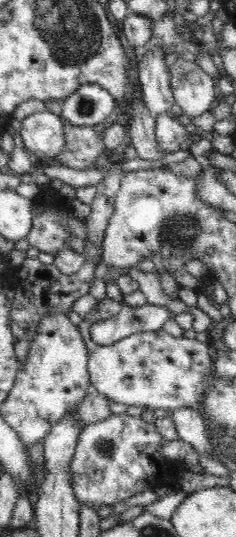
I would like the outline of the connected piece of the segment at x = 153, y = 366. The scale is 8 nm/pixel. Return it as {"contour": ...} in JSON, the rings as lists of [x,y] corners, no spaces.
{"contour":[[[106,296],[97,299],[97,305],[88,314],[81,316],[82,322],[78,327],[88,348],[92,391],[104,394],[104,397],[115,403],[150,411],[197,407],[204,396],[206,380],[214,372],[215,355],[209,343],[202,344],[196,338],[174,337],[163,329],[132,334],[112,345],[94,343],[90,335],[92,323],[116,316],[120,309],[120,302]]]}

